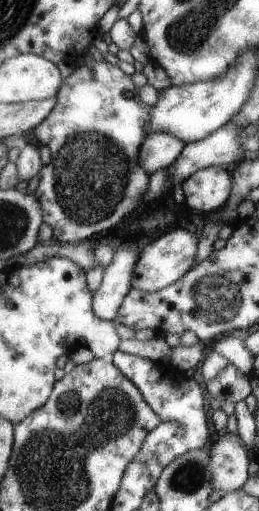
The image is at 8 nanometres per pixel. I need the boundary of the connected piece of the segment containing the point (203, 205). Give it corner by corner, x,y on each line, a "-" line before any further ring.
204,167
192,173
184,182
184,204
200,216
212,213
224,205
232,190
231,169

